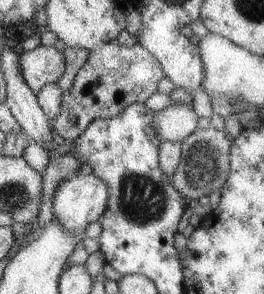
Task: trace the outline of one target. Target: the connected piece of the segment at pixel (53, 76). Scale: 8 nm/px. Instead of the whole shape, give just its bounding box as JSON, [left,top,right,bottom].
[19,44,67,94]

